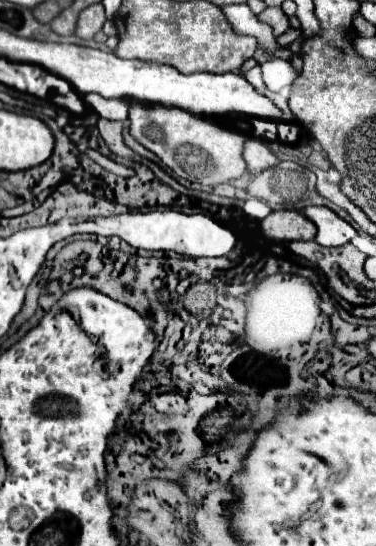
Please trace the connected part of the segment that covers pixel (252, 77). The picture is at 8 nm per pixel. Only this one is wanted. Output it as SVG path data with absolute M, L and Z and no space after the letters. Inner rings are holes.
M259 65L253 67L253 69L249 69L249 71L243 71L243 77L255 87L255 91L259 91L259 93L267 91L267 87L265 87L265 83L261 79L261 67Z

